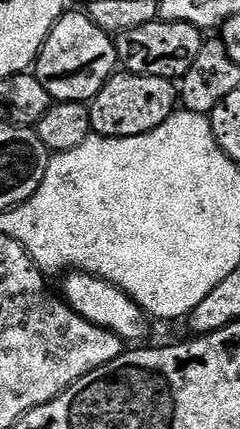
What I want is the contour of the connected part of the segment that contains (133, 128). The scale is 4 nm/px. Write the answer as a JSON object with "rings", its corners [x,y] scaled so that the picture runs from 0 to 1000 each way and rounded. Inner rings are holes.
{"rings":[[[483,166],[404,212],[371,240],[379,259],[379,308],[421,319],[550,319],[604,315],[638,296],[671,296],[688,277],[738,254],[738,198],[708,179],[571,175],[525,166]]]}

